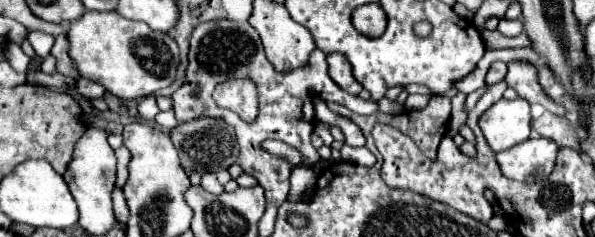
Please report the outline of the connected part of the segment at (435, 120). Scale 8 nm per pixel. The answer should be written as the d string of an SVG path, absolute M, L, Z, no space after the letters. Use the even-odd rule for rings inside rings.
M434 96L434 98L430 98L428 106L422 108L422 110L416 110L416 112L400 112L400 114L394 114L394 116L392 114L382 114L382 112L376 112L372 116L360 116L360 114L352 114L346 106L340 106L340 104L334 104L334 102L328 102L328 108L334 110L334 112L338 112L340 116L350 118L354 124L358 124L360 130L364 132L366 140L370 140L370 130L374 128L374 124L390 124L390 126L394 126L400 132L408 134L416 142L416 146L420 150L424 150L424 154L428 158L436 158L436 148L438 148L442 136L446 134L446 124L448 124L448 118L450 118L450 98L446 98L446 96Z

